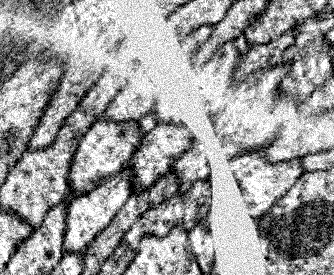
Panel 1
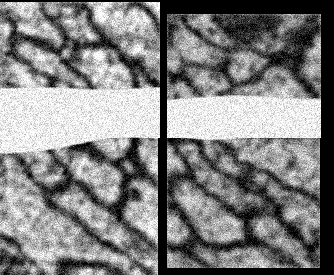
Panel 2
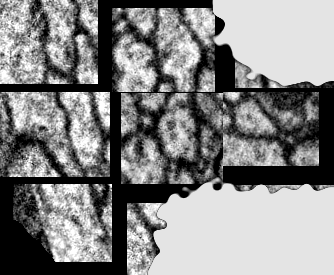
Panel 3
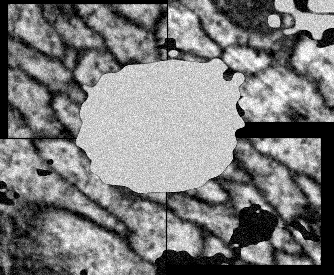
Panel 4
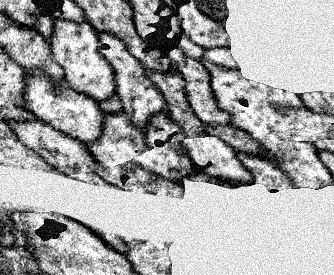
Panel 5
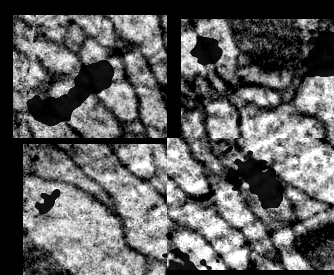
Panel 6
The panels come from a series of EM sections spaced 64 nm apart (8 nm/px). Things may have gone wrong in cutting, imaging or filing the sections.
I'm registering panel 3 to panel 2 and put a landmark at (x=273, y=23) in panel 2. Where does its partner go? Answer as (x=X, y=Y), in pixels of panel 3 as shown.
(x=301, y=110)

